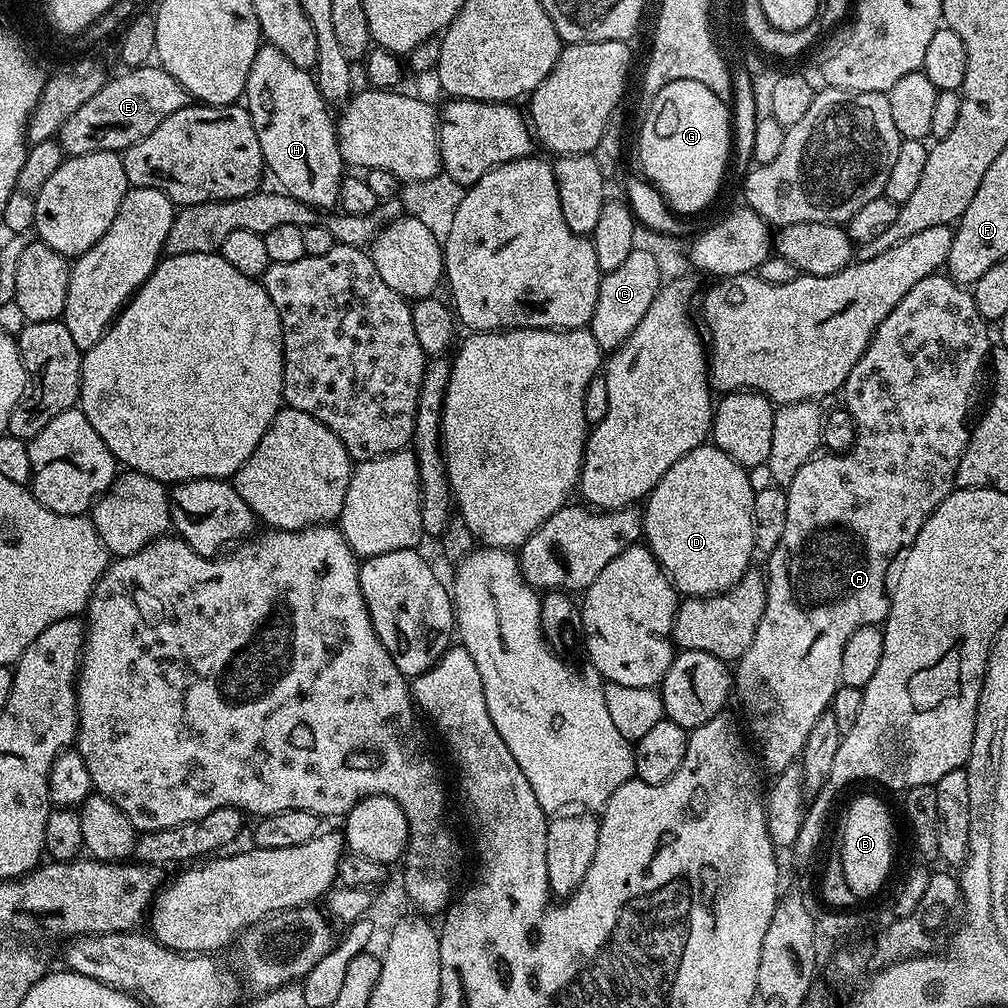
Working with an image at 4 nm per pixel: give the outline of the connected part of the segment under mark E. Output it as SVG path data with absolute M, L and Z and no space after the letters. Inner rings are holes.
M156 64L127 69L122 75L107 79L81 109L68 118L58 143L65 155L81 156L98 152L123 152L134 142L153 133L172 113L188 106L190 97L168 71Z

